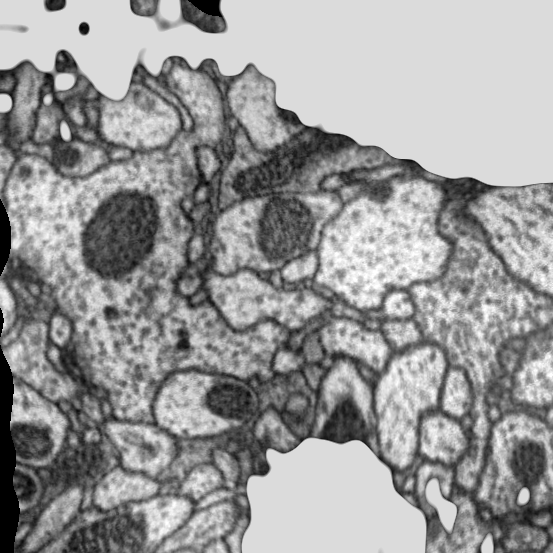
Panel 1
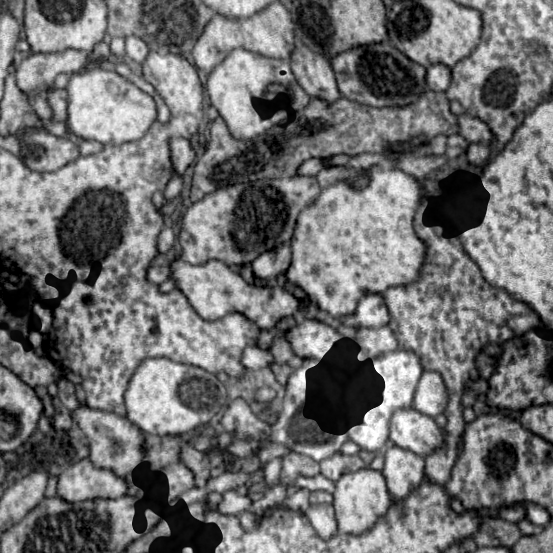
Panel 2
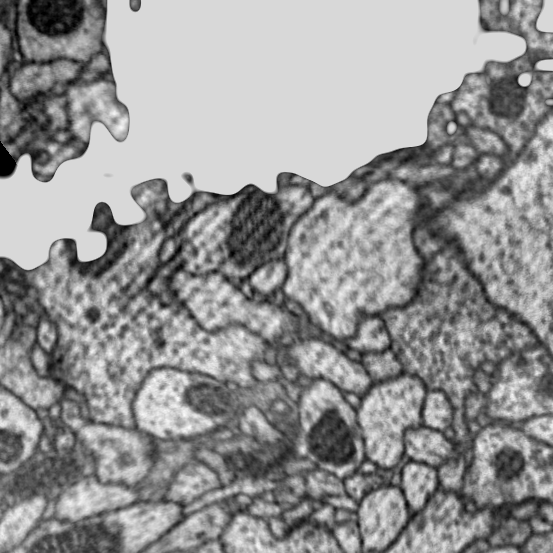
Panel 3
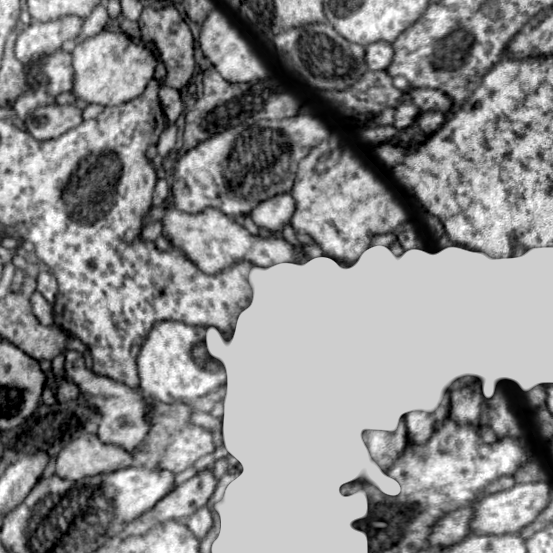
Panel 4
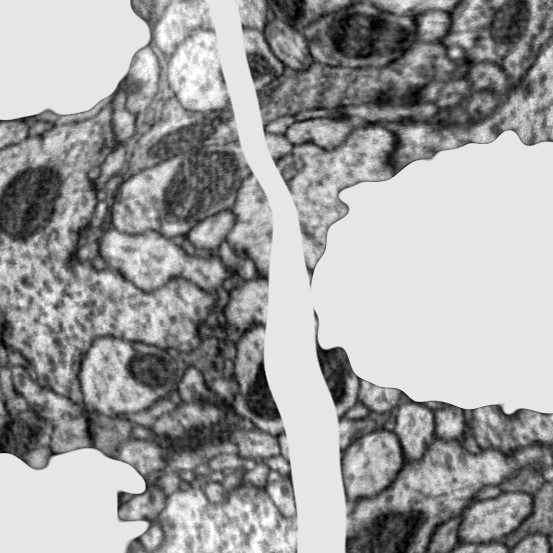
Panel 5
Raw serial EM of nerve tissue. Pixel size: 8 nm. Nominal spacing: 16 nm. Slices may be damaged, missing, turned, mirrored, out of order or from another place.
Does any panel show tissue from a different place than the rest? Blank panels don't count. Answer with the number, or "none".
none

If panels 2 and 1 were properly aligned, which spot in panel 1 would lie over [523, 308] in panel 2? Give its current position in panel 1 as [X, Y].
[546, 301]

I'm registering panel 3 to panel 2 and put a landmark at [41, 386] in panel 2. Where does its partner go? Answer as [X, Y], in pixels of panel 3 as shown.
[43, 408]

